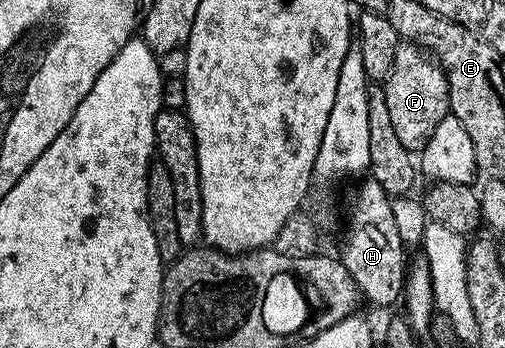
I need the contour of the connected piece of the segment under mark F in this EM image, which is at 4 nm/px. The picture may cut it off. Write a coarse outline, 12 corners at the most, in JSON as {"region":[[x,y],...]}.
{"region":[[401,44],[383,85],[403,148],[424,150],[451,112],[444,70]]}

